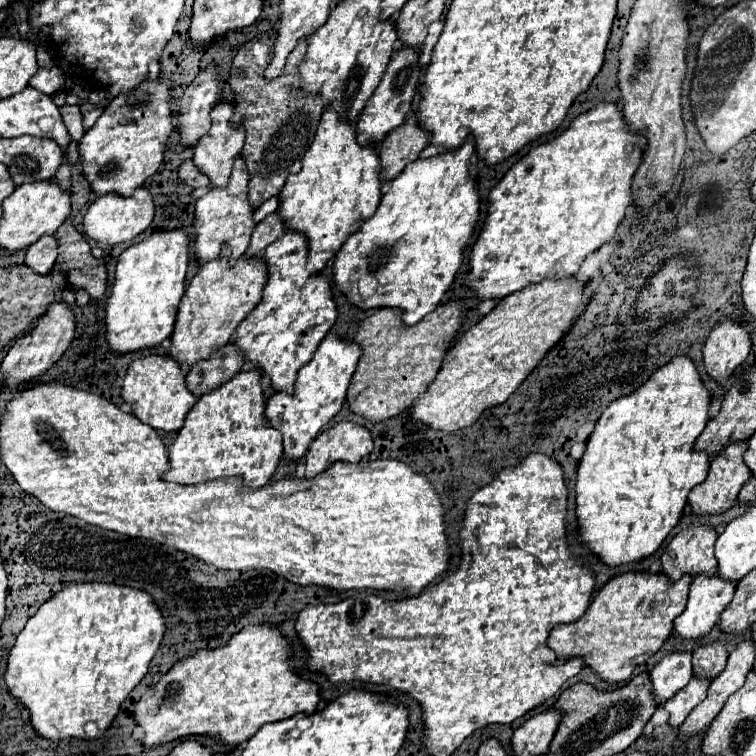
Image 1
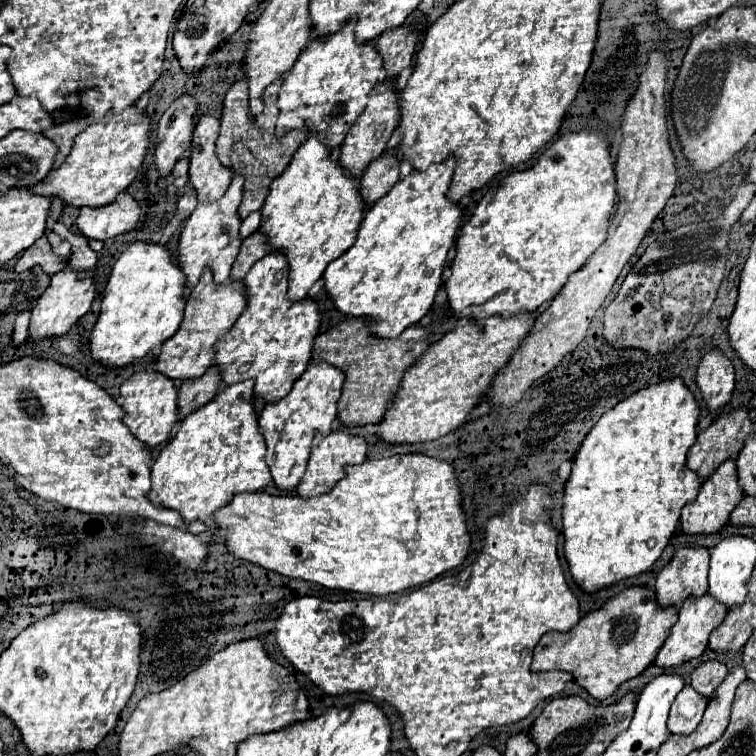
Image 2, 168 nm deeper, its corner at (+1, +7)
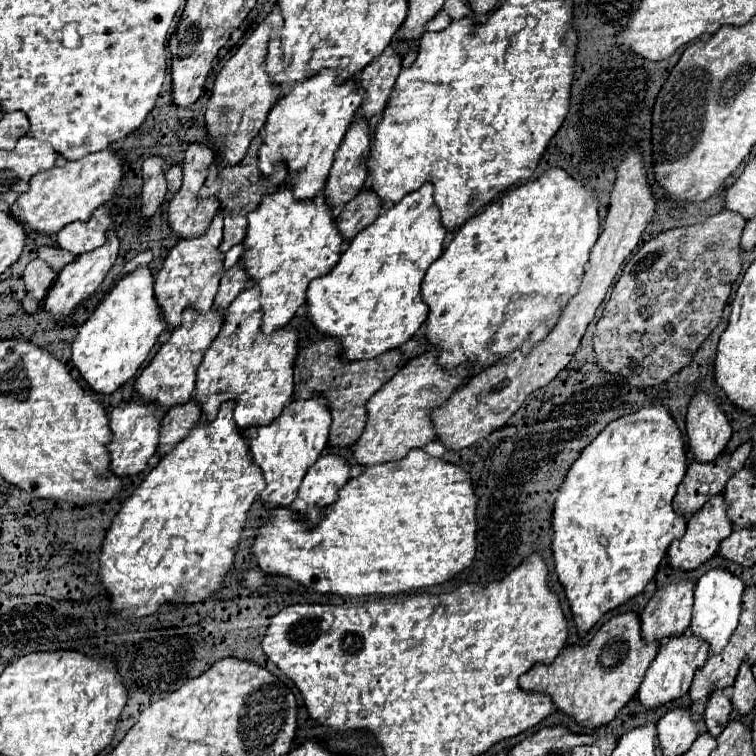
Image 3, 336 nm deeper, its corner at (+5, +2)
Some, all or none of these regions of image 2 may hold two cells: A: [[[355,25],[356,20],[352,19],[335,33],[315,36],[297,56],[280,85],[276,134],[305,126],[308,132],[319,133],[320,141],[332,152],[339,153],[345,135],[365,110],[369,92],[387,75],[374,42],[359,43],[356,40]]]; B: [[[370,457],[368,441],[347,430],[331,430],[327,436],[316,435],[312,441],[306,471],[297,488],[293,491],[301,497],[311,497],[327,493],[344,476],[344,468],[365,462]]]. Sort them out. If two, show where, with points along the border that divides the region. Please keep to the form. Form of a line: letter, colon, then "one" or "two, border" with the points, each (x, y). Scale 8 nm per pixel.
A: one
B: one

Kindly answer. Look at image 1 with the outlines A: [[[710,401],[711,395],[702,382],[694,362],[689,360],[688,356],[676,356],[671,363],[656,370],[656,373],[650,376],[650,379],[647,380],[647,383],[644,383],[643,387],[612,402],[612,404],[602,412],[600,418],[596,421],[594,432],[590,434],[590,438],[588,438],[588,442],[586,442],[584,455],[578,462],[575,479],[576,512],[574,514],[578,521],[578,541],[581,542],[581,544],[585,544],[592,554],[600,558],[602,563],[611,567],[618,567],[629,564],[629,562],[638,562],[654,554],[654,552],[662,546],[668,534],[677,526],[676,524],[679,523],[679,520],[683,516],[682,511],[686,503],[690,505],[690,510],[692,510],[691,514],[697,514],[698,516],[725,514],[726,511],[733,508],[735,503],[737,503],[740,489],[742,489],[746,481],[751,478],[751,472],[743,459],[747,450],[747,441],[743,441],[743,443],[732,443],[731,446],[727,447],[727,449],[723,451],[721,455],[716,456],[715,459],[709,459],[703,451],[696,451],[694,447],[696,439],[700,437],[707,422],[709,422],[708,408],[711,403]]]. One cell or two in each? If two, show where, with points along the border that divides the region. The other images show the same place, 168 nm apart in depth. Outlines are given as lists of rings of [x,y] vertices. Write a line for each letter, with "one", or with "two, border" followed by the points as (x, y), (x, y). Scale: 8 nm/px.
A: two, border (711, 459), (705, 478), (687, 495), (687, 502)

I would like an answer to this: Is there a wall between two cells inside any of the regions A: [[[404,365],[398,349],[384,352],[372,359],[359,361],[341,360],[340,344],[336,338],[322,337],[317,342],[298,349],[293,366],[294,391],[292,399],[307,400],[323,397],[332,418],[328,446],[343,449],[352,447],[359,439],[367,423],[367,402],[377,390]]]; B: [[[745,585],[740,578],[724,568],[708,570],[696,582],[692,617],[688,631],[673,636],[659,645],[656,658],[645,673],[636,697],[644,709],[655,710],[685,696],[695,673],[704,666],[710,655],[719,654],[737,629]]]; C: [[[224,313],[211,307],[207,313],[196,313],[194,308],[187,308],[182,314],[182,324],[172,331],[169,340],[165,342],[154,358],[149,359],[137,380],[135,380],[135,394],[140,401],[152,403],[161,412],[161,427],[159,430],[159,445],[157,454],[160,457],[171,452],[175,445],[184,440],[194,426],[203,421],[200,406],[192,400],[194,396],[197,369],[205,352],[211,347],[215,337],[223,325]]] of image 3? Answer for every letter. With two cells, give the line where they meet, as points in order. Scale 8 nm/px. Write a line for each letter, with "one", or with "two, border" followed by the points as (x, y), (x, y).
A: one
B: two, border (688, 631), (706, 643), (707, 651), (710, 654)
C: two, border (191, 400), (170, 407), (161, 414)

